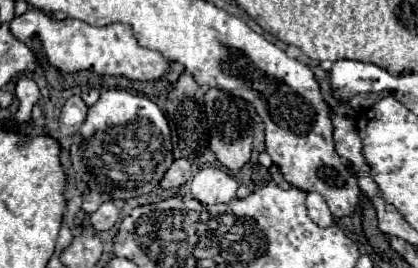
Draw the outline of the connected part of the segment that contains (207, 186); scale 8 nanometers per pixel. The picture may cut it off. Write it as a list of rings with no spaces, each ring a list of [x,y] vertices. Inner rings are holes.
[[[205,168],[195,174],[191,180],[191,194],[203,204],[221,204],[231,202],[237,194],[239,182],[235,176],[219,168]]]

